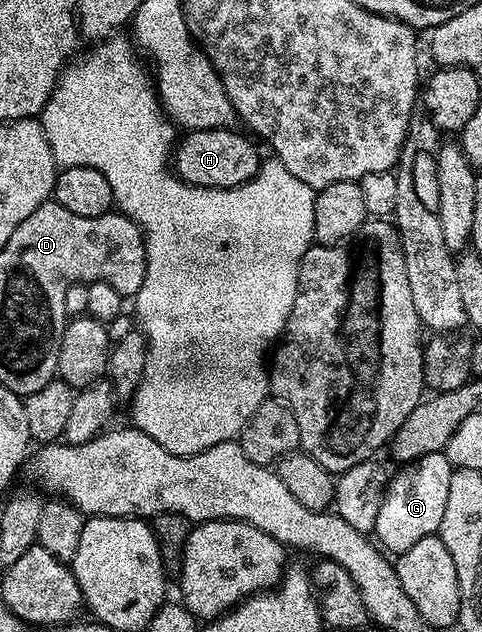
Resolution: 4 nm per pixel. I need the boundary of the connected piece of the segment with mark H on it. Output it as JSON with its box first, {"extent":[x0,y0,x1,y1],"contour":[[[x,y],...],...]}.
{"extent":[174,129,262,187],"contour":[[[192,129],[189,135],[179,142],[174,151],[174,171],[185,183],[193,183],[196,187],[237,187],[250,181],[260,172],[262,154],[251,143],[247,134],[239,135],[233,129]]]}

